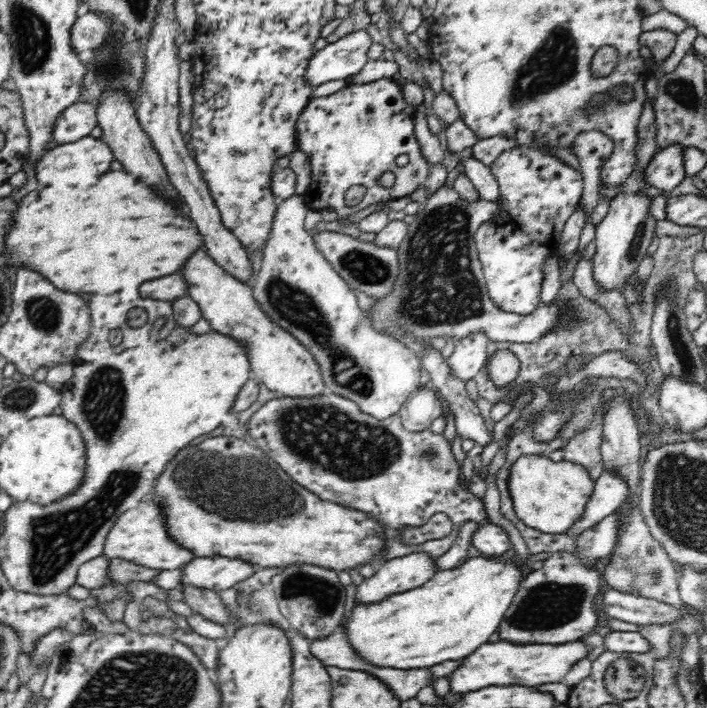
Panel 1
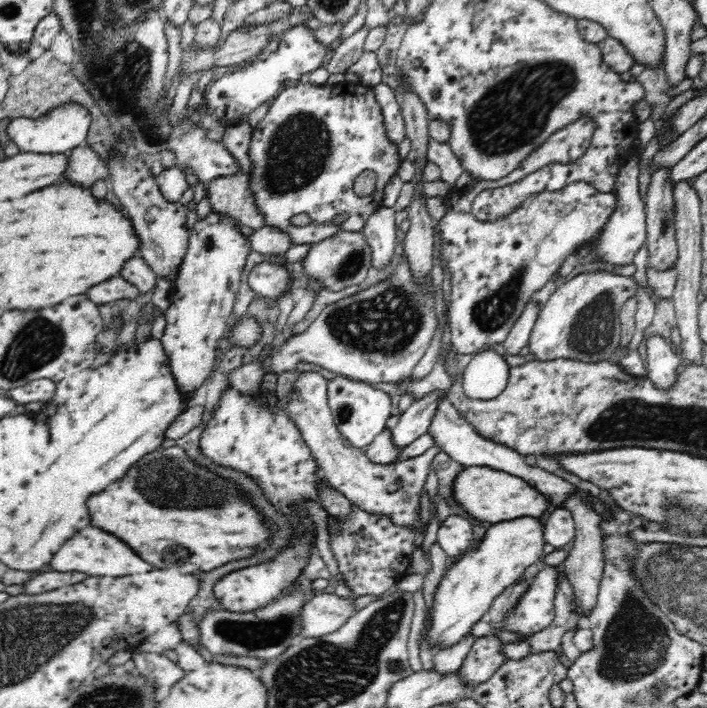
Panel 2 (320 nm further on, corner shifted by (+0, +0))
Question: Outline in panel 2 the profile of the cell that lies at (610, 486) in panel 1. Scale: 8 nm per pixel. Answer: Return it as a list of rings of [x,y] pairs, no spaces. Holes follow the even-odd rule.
[[[555,508],[545,515],[544,540],[554,549],[564,548],[575,537],[575,523],[565,508]]]

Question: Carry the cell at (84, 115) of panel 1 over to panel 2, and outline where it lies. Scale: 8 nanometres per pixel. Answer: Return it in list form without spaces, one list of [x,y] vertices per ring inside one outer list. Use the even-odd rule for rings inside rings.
[[[78,103],[62,105],[51,113],[37,119],[11,119],[6,126],[6,133],[20,150],[20,153],[32,152],[36,154],[66,154],[74,148],[85,144],[86,132],[92,122],[90,111]]]

